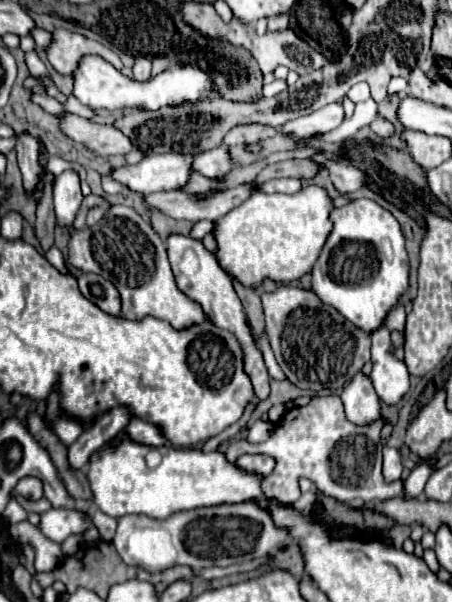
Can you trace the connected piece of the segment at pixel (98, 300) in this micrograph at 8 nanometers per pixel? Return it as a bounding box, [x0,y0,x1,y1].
[78,273,120,317]

